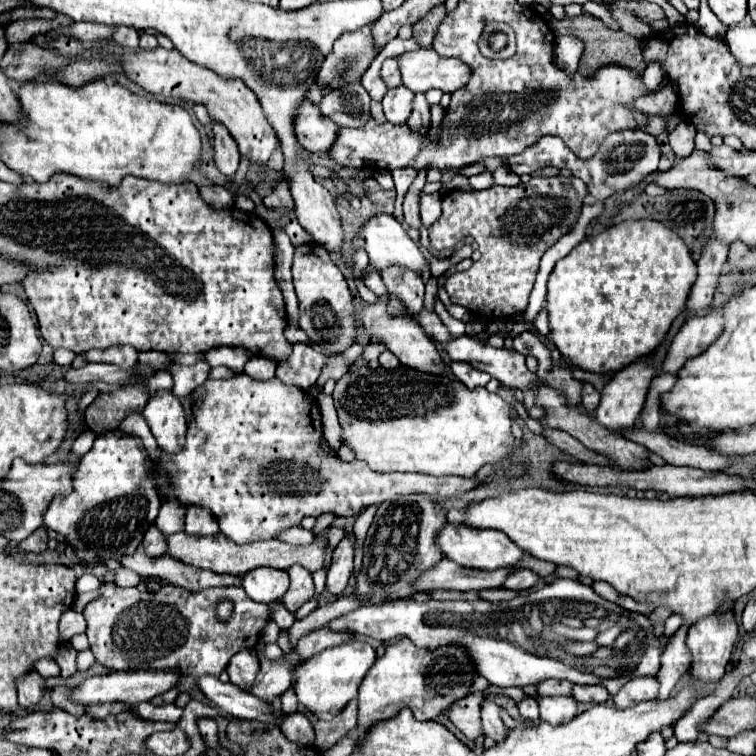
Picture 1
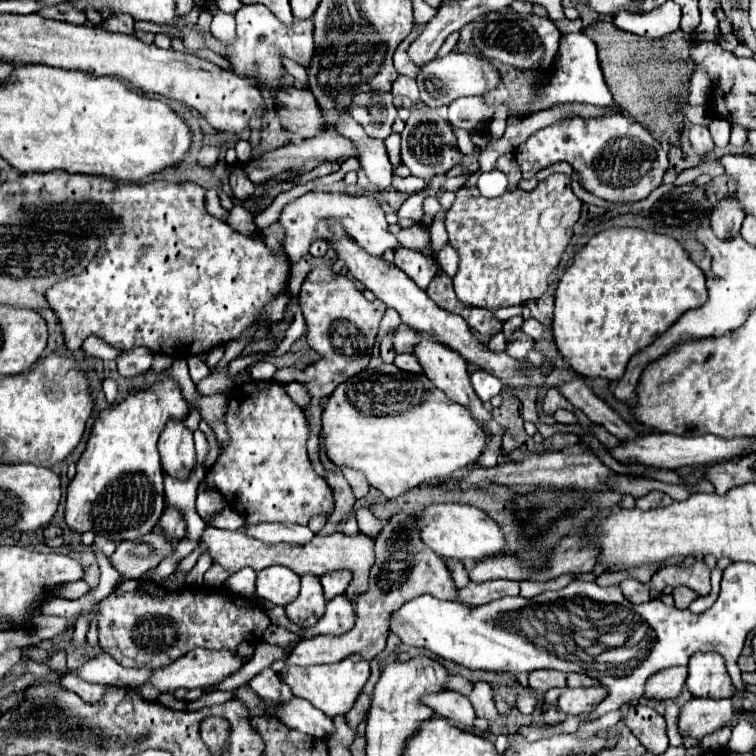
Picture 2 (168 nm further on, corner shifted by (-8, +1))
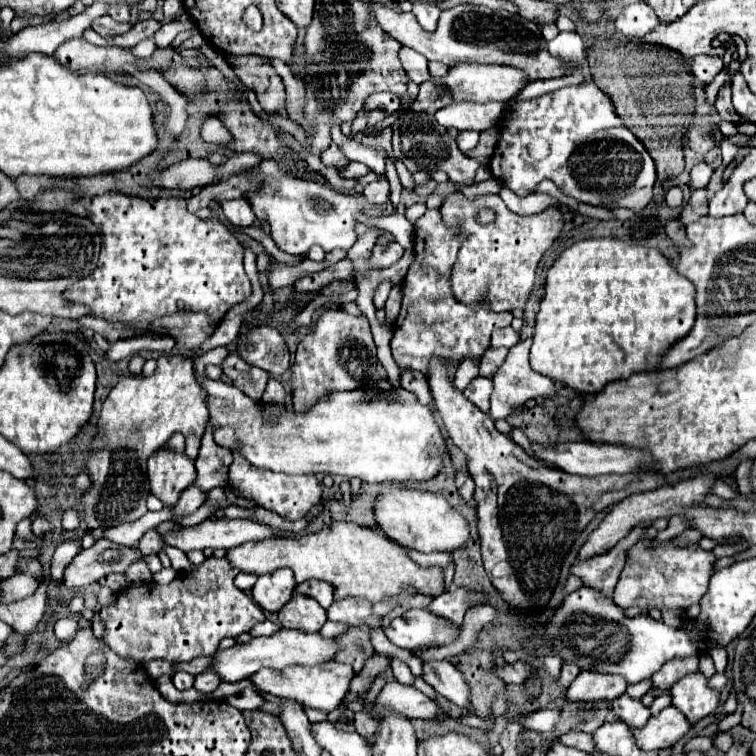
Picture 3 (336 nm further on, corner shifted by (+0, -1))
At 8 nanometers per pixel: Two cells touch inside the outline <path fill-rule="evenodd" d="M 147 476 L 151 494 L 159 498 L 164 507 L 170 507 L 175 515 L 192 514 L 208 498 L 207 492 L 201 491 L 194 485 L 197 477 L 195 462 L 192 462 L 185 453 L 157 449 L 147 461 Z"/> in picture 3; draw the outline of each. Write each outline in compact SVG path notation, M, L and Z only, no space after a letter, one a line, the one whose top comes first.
M157 449L147 461L147 476L151 494L172 509L183 490L194 485L197 471L185 453Z
M190 486L186 488L179 496L178 503L172 507L171 511L175 515L189 515L206 502L208 498L207 492L201 491L198 486Z

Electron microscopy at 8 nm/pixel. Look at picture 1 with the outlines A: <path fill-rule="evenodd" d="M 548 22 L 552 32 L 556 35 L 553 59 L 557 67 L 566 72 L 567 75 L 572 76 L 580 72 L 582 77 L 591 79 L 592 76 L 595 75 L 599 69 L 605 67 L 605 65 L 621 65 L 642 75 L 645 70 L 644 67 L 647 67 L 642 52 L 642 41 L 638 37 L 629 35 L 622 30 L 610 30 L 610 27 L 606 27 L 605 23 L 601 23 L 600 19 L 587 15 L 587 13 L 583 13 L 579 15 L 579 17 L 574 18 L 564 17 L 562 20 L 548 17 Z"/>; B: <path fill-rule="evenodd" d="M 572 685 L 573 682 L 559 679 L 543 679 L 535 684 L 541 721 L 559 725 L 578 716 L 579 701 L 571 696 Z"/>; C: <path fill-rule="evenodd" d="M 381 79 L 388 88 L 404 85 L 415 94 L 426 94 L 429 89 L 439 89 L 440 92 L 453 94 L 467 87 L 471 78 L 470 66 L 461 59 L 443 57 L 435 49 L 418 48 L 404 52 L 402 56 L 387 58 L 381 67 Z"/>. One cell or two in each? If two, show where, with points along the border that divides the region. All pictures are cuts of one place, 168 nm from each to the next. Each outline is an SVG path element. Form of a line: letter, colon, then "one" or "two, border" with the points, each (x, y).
A: two, border (556, 36), (570, 34), (577, 37), (583, 43), (577, 68), (578, 71)
B: two, border (539, 696), (555, 695), (570, 696)
C: two, border (398, 57), (400, 71), (402, 84)

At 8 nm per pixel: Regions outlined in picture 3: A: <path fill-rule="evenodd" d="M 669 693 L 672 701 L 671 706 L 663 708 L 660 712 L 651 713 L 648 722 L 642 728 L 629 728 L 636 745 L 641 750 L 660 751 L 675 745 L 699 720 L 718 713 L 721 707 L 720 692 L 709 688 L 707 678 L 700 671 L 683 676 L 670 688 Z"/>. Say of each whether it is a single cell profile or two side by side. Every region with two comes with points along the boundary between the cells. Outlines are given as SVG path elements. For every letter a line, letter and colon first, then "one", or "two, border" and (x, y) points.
A: two, border (671, 705), (682, 714), (693, 724)

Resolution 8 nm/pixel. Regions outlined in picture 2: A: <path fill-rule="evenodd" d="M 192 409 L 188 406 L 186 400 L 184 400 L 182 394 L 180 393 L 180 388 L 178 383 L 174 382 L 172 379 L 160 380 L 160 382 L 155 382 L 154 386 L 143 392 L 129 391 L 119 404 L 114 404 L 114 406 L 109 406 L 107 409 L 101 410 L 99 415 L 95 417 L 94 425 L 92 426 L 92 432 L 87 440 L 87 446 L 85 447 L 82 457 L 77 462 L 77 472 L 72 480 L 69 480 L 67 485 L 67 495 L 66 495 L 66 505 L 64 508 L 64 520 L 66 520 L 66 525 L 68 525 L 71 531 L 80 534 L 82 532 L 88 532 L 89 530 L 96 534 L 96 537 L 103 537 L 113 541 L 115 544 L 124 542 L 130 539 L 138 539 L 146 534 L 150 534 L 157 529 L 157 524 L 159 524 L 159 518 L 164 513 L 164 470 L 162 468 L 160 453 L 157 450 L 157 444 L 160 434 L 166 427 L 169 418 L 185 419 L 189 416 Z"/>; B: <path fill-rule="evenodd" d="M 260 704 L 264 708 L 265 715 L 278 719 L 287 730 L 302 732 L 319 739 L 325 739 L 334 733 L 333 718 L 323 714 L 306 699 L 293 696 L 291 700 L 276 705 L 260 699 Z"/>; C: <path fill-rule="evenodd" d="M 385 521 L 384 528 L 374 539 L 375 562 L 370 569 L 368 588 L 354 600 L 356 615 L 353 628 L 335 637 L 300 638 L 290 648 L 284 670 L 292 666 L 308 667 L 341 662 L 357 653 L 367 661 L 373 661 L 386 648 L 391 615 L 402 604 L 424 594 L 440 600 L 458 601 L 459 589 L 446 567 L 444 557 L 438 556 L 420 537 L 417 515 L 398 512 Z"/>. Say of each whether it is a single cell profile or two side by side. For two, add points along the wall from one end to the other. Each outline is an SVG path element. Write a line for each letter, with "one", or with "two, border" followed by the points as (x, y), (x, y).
A: one
B: one
C: one

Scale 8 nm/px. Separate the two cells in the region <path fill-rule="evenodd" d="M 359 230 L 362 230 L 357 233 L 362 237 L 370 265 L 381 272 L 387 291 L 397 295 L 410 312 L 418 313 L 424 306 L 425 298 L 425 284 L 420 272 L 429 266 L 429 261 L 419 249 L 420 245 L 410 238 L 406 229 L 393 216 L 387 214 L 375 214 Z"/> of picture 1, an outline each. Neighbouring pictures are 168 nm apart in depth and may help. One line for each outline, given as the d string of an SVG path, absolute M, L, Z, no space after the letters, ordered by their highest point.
M375 214L357 231L363 240L363 248L368 253L369 262L376 270L382 271L397 265L422 272L429 261L419 249L406 229L391 215Z
M393 265L381 271L387 291L397 295L410 312L418 313L424 306L425 284L420 273Z

